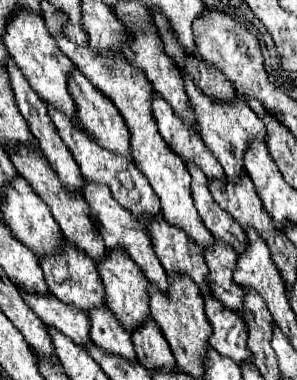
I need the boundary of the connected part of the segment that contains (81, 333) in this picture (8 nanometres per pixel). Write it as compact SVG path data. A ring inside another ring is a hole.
M19 288L25 302L31 306L31 310L43 320L45 326L51 326L71 338L75 344L89 346L89 318L87 314L71 308L69 304L63 304L61 300L55 300L55 296L27 296L23 288Z

